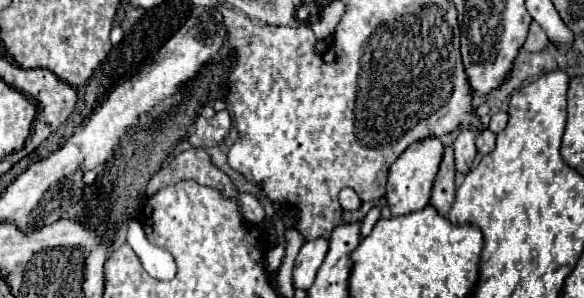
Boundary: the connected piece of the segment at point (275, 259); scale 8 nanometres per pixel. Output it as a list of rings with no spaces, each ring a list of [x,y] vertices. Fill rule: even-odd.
[[[277,245],[277,247],[273,247],[271,251],[267,251],[267,255],[265,255],[265,269],[267,269],[269,275],[275,275],[275,273],[277,273],[277,269],[279,269],[279,265],[281,265],[283,253],[285,253],[283,245]]]

